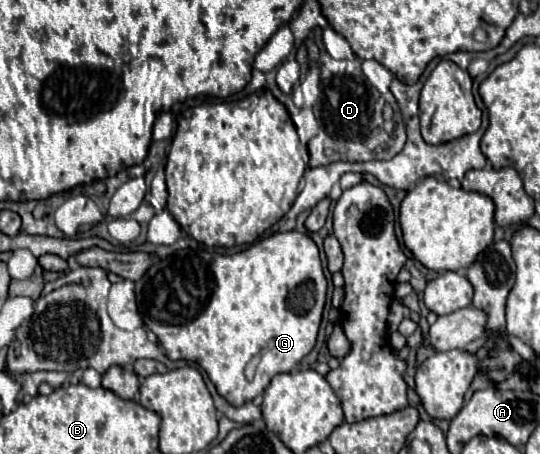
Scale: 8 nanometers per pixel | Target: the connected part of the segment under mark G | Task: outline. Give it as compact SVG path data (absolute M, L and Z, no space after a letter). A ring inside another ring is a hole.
M290 230L290 232L270 234L264 240L258 240L250 248L236 252L236 254L218 254L218 252L208 252L204 248L198 248L198 250L186 248L186 250L176 250L168 258L154 258L148 272L136 282L136 298L138 298L138 310L140 310L144 324L158 336L158 342L164 346L166 356L170 360L196 362L198 366L202 366L206 370L206 374L210 376L210 380L214 382L214 386L216 386L216 390L222 398L226 398L230 404L244 404L246 400L254 400L258 394L262 394L276 374L290 372L314 348L316 334L318 334L320 320L322 320L324 302L326 302L326 286L328 286L328 282L326 282L326 276L324 276L324 270L322 270L318 246L314 244L314 240L308 234L300 234L296 230ZM256 356L258 356L258 370L254 374L254 380L248 382L244 378L244 366Z

